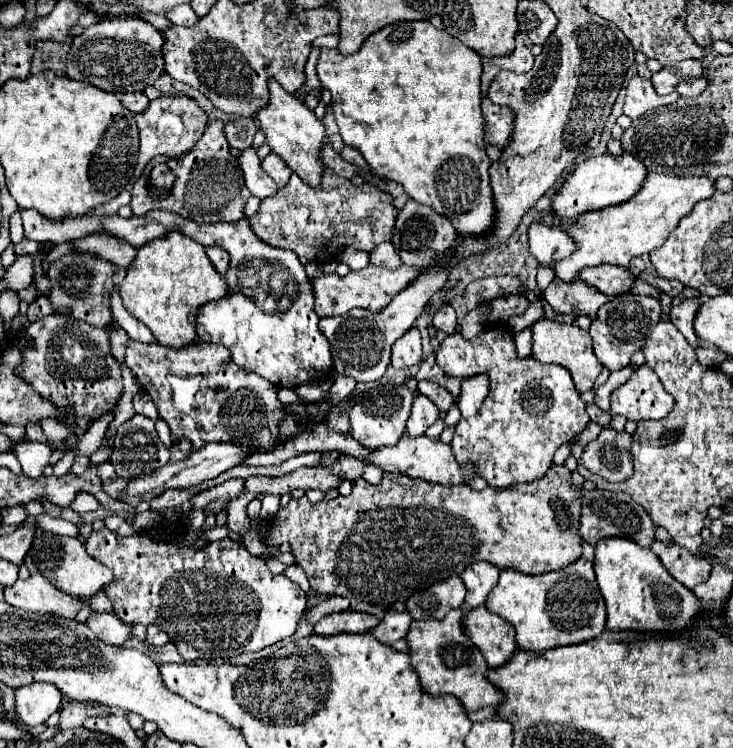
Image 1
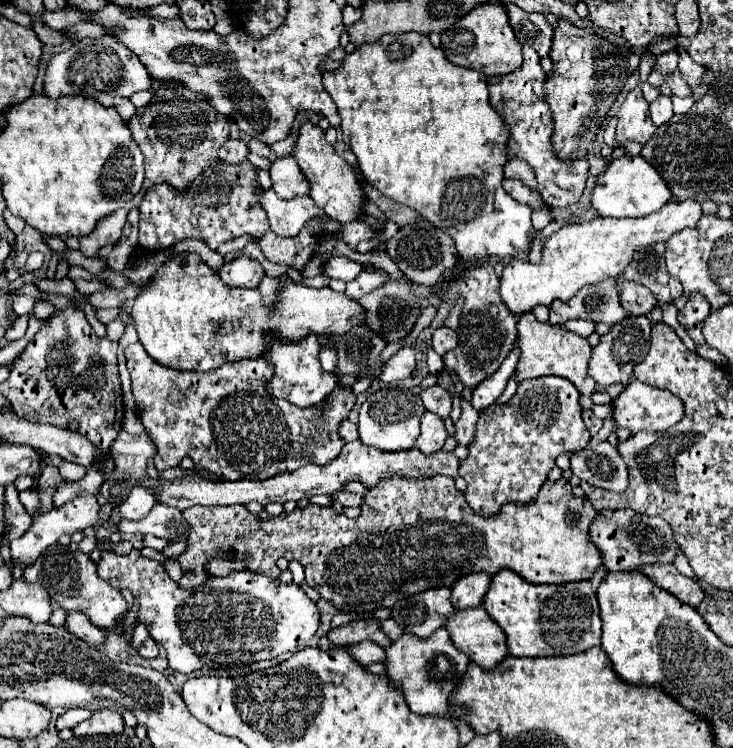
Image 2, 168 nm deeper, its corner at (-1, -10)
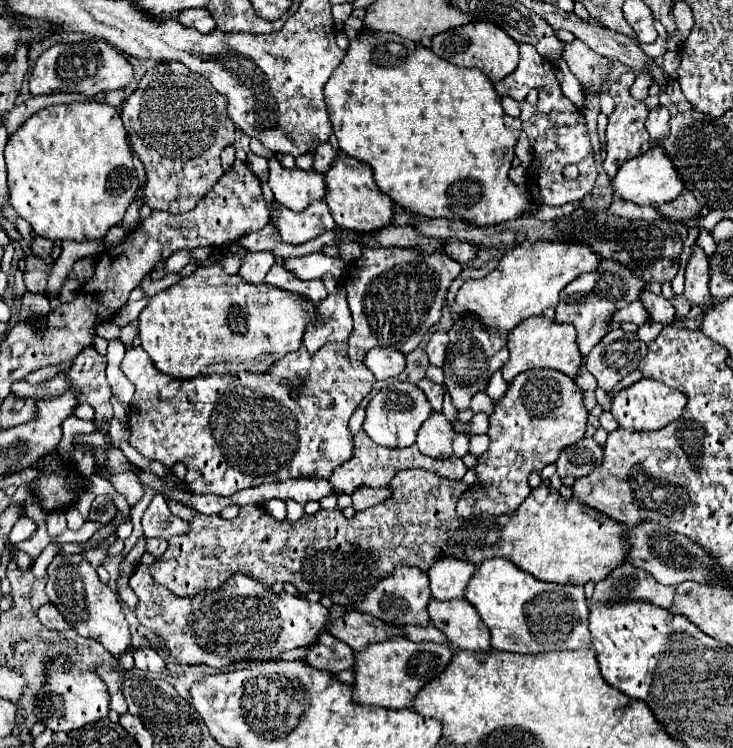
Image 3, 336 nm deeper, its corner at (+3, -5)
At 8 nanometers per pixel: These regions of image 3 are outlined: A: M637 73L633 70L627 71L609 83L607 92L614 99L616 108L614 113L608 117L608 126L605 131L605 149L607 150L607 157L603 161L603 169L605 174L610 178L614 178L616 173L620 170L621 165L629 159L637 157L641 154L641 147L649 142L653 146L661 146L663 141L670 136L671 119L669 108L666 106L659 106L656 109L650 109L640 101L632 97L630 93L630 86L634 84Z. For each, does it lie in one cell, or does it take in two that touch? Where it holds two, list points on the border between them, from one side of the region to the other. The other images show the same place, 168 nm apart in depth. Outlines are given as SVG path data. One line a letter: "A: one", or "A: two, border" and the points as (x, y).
A: two, border (651, 110), (644, 121), (649, 141)

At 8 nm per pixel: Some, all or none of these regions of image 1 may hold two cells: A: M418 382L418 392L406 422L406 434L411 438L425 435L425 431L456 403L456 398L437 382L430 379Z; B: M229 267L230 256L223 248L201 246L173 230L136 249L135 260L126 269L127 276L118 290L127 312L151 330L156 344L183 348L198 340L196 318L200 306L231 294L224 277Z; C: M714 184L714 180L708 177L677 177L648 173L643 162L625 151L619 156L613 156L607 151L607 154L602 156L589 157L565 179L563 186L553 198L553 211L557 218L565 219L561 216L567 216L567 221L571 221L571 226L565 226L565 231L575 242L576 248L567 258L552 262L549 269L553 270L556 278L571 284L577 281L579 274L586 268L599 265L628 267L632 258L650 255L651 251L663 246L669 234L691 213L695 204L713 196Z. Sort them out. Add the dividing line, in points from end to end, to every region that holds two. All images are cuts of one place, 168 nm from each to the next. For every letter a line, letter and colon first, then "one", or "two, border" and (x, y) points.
A: two, border (417, 394), (421, 393), (428, 397), (441, 415)
B: two, border (206, 247), (204, 250), (206, 257), (223, 275)
C: two, border (648, 173), (644, 177), (639, 190), (627, 201), (601, 209), (594, 209), (570, 220)

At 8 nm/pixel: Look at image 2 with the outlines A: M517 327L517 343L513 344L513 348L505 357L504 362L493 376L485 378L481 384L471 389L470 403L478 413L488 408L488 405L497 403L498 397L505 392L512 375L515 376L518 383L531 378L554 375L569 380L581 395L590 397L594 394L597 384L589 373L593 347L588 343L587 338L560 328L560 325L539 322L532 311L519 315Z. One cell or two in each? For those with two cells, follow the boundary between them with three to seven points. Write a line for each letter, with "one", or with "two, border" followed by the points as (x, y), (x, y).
A: two, border (517, 342), (520, 352), (513, 374)

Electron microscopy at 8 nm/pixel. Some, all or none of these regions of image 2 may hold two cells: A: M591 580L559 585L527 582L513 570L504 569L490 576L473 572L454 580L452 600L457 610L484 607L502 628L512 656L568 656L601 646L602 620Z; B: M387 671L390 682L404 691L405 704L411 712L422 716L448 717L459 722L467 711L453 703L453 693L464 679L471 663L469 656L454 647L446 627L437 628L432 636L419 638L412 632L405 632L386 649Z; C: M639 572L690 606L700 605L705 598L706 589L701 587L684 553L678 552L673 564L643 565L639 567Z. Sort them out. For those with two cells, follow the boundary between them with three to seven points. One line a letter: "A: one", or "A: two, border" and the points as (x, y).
A: two, border (492, 576), (489, 587), (480, 604), (481, 606)
B: one
C: two, border (673, 562), (673, 565), (682, 573), (696, 579)

